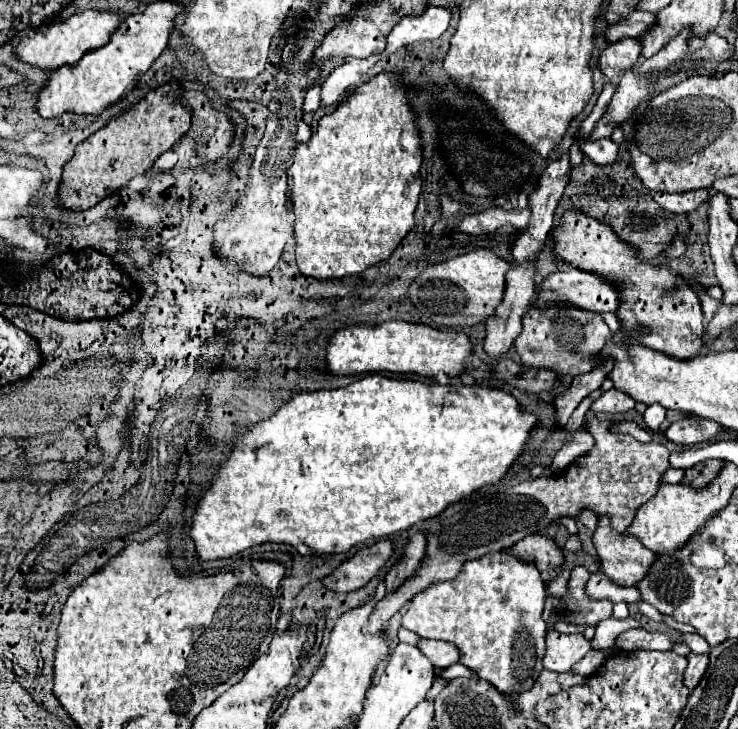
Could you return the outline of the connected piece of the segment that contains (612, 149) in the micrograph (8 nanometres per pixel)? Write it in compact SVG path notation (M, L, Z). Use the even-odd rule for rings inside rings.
M584 136L582 140L582 152L598 166L610 166L614 162L618 162L618 144L612 140L588 140L588 136Z

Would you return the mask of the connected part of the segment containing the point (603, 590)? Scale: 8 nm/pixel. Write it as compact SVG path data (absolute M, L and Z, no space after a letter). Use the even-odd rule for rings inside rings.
M596 572L590 576L590 580L584 586L584 592L590 600L610 600L612 604L624 602L624 604L634 604L638 606L642 602L640 590L634 588L618 588L614 582L610 582L604 574Z

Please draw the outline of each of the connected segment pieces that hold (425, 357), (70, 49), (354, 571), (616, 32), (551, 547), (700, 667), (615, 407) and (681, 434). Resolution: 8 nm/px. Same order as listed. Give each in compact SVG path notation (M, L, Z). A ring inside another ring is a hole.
M382 322L378 326L348 326L338 330L328 342L328 368L332 374L368 374L368 372L416 372L436 376L438 372L458 378L466 370L466 360L474 354L472 342L464 332L436 330L426 324Z
M84 10L84 12L72 14L70 18L62 22L46 22L38 28L30 28L22 36L16 54L20 60L40 66L44 70L56 70L62 64L76 64L78 58L84 56L84 52L104 46L110 40L110 36L118 30L122 20L124 20L122 14L114 10Z
M388 538L366 546L350 560L342 562L330 576L326 576L324 586L334 592L352 592L364 588L374 576L378 576L378 572L384 568L392 554L394 544Z
M636 10L634 14L626 16L626 20L620 20L616 26L610 26L606 30L606 38L610 42L618 42L622 38L638 38L646 32L650 32L656 24L656 14L654 12L642 12Z
M540 534L522 538L512 548L508 548L508 552L522 562L536 564L536 568L540 572L548 572L550 568L558 568L564 562L562 552L554 544L554 540L550 540L546 536L540 536Z
M688 654L688 668L684 672L684 684L686 688L696 688L698 680L704 676L708 664L708 654Z
M610 388L608 392L604 392L592 406L590 412L598 414L598 412L606 412L606 414L622 414L626 410L634 408L634 398L630 398L626 392Z
M682 418L680 422L674 422L668 426L666 436L680 446L696 446L696 444L708 444L716 442L722 434L722 426L718 422L710 420L696 420L696 418Z

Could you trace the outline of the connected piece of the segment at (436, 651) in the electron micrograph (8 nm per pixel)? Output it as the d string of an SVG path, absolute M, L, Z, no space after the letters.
M422 640L418 648L422 648L422 652L426 652L426 656L430 656L438 668L448 668L462 660L462 652L444 640Z

